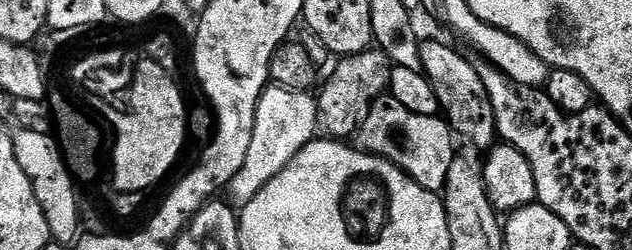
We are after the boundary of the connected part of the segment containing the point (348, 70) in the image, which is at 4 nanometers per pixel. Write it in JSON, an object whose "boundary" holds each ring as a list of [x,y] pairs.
{"boundary":[[[372,47],[364,53],[344,57],[338,63],[340,65],[332,71],[331,78],[323,85],[323,90],[317,93],[319,129],[327,132],[324,134],[328,138],[347,139],[350,138],[347,136],[350,133],[352,136],[367,118],[372,100],[384,92],[389,81],[389,61],[381,48]]]}

